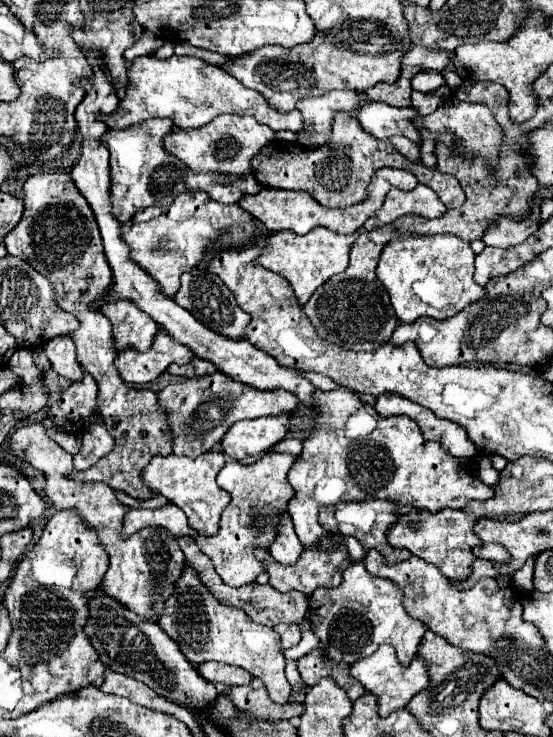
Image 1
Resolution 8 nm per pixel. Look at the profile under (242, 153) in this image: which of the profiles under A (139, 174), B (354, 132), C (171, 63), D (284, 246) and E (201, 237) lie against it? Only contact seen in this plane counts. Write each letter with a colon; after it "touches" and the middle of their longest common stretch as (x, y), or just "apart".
A: touches (193, 168)
B: touches (258, 153)
C: touches (231, 113)
D: apart
E: apart

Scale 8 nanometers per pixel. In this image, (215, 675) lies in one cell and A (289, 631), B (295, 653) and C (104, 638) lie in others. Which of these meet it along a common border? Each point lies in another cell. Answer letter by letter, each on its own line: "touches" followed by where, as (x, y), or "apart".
A: apart
B: apart
C: touches (206, 679)

